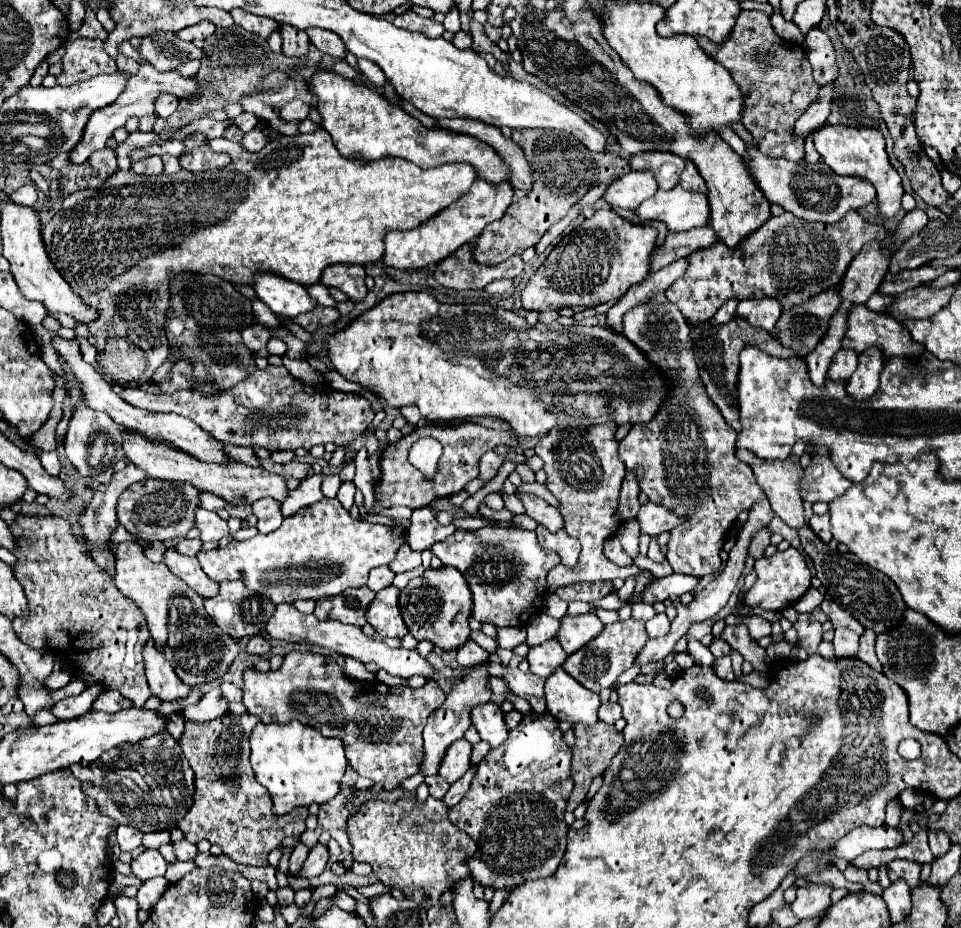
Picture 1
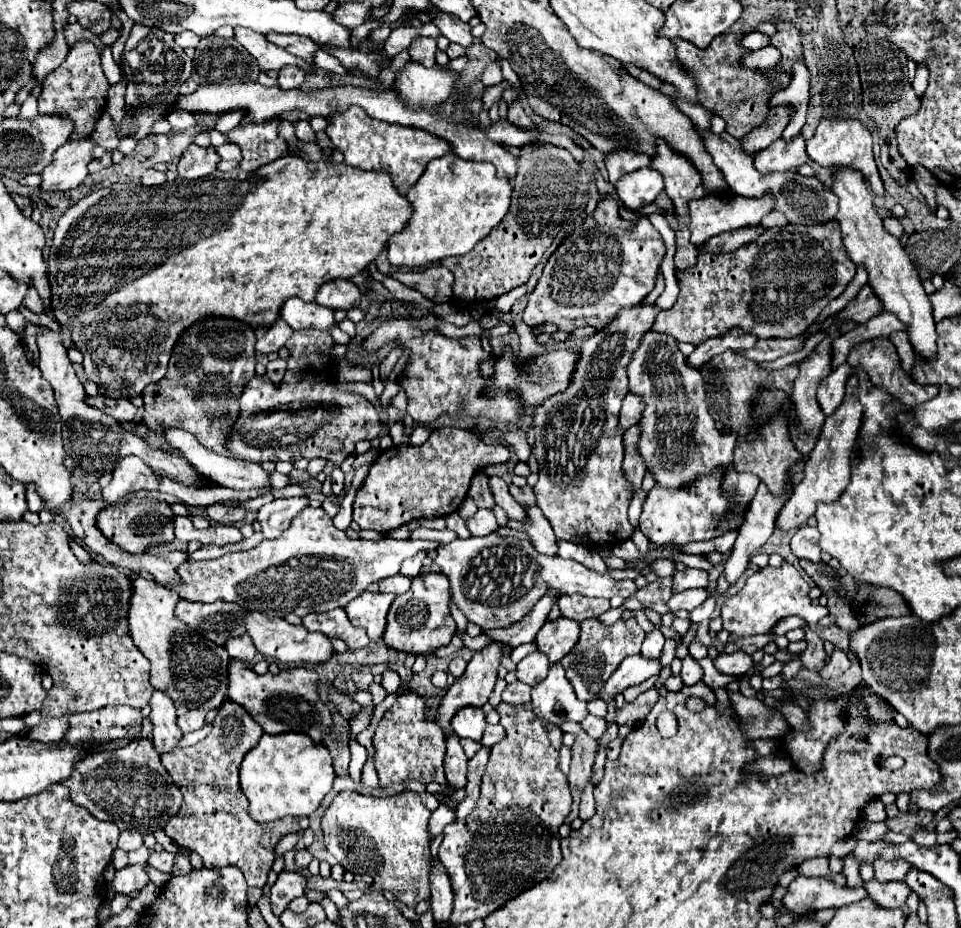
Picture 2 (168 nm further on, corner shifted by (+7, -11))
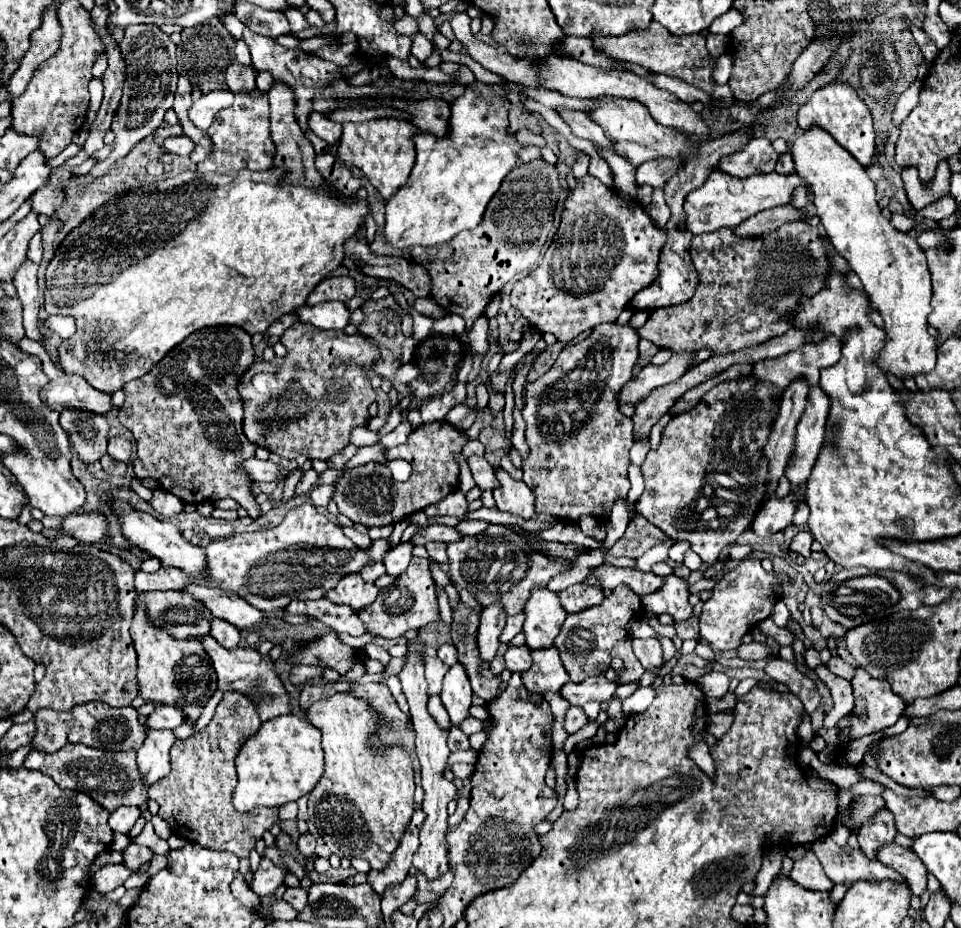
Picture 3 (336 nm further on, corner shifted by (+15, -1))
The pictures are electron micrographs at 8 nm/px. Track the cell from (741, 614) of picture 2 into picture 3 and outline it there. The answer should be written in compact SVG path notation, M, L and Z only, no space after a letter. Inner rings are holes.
M744 559L736 569L728 571L722 581L712 589L712 597L704 603L700 621L700 637L718 651L732 651L742 645L742 637L756 623L770 617L774 603L780 599L782 585L774 571L764 571L760 559Z

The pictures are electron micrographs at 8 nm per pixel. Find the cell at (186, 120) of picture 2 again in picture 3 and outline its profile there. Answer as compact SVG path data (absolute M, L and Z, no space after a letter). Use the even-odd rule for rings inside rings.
M212 91L212 93L206 93L202 95L188 111L192 123L198 127L198 129L208 129L208 125L214 121L216 113L228 105L232 105L234 101L234 95L228 93L228 91Z

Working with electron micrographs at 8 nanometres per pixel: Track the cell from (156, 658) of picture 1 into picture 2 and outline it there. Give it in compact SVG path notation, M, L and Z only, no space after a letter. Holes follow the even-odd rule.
M154 691L150 697L150 721L152 721L152 743L158 753L168 753L176 747L182 731L176 723L176 705L164 695L164 691Z

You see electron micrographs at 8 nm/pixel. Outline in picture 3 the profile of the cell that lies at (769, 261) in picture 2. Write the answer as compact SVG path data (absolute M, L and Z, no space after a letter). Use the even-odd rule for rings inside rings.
M794 221L790 225L780 227L778 231L766 233L764 237L756 237L756 239L740 241L732 233L734 233L732 229L718 229L714 233L692 239L690 257L698 271L700 285L690 301L652 311L646 325L638 329L638 335L642 339L652 341L660 349L668 347L672 353L710 349L712 355L720 355L720 353L732 353L738 349L754 347L772 337L784 335L792 327L792 321L786 321L780 317L792 311L796 303L800 301L800 297L814 295L824 287L826 273L830 267L826 247L824 247L824 241L818 237L816 229L812 229L804 221Z

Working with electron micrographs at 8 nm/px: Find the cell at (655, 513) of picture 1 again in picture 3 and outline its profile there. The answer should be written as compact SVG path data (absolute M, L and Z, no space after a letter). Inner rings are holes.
M826 337L818 345L802 345L800 349L782 357L758 361L752 365L750 373L750 377L758 381L752 391L740 391L736 379L722 381L714 389L710 389L692 411L674 415L672 421L666 425L658 449L650 451L646 461L642 463L646 489L634 505L636 511L672 539L690 541L692 549L704 563L716 561L722 549L734 545L738 535L750 527L754 515L758 513L756 505L760 505L760 497L764 497L764 481L768 481L768 461L764 461L764 445L768 443L772 425L776 421L776 413L772 411L774 401L782 397L790 381L804 379L810 387L818 385L820 369L832 367L840 359L840 343L842 341L838 337ZM770 385L778 389L776 395L772 393ZM712 521L716 521L716 529L712 529Z

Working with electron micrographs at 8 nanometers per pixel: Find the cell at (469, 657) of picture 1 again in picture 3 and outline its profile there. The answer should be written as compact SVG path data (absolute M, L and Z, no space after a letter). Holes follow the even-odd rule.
M440 645L440 649L438 649L438 659L444 663L444 665L448 665L448 667L452 667L454 663L458 663L458 655L456 655L456 649L454 649L454 645Z

